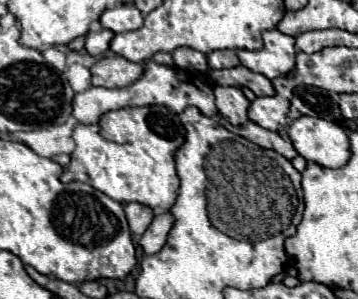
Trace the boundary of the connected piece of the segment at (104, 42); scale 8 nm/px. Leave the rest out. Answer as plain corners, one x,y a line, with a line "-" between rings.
102,29
98,33
88,33
86,35
86,51
90,55
104,55
110,49
112,37
114,37
114,33
108,29

